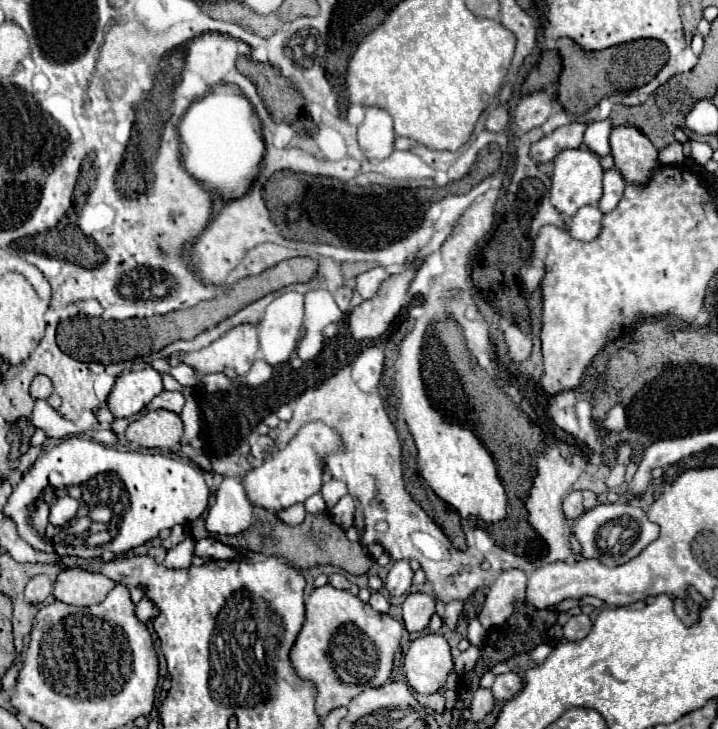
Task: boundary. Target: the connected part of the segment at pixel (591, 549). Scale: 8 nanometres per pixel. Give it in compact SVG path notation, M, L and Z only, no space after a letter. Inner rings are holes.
M603 503L585 511L575 523L575 537L581 543L585 559L597 559L607 567L617 567L637 557L651 541L659 537L659 525L651 523L645 511L633 503Z

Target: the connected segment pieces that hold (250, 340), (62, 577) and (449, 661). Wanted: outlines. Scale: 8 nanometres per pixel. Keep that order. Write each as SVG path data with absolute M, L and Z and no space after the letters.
M257 323L235 325L225 335L221 335L217 341L213 341L209 347L195 351L195 353L181 353L181 361L187 363L189 367L193 367L199 377L209 375L209 373L221 373L227 367L237 371L239 375L245 375L251 369L251 365L253 365L253 361L257 359L257 353L259 353L259 337L257 335L259 335Z
M63 569L53 585L53 597L67 605L91 607L101 603L107 593L115 587L115 581L101 573L83 569Z
M425 633L419 639L415 639L409 647L409 651L405 653L403 659L403 667L405 667L405 677L409 681L409 685L417 691L417 693L435 693L439 687L445 685L447 675L453 671L453 657L451 657L451 649L449 643L443 635L439 633Z

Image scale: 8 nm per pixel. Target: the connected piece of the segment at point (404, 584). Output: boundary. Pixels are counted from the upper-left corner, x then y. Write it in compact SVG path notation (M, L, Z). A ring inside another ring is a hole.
M397 561L385 579L385 589L389 591L391 597L401 597L411 589L411 577L413 571L409 567L409 561Z

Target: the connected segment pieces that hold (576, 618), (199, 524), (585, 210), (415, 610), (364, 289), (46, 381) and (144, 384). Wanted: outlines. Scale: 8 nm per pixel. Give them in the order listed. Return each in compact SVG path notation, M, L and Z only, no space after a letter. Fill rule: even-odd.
M573 615L565 625L563 625L563 639L565 641L579 641L583 635L591 631L591 619L587 615Z
M206 509L195 523L191 523L191 535L193 535L193 537L209 537L209 535L211 535L211 533L205 529L207 514L208 509Z
M595 205L581 207L573 217L567 219L567 231L581 241L591 241L601 231L601 217L603 213Z
M409 593L403 603L403 623L409 633L421 633L427 629L431 615L435 613L435 599L425 593Z
M373 267L373 269L355 277L355 289L359 291L359 295L363 299L371 299L375 295L375 291L379 289L381 281L387 277L389 277L389 273L383 267Z
M35 375L35 379L31 381L29 393L33 399L47 399L53 393L53 383L47 375Z
M147 367L141 371L123 373L113 391L107 397L113 417L133 417L145 409L145 405L163 391L161 373Z

